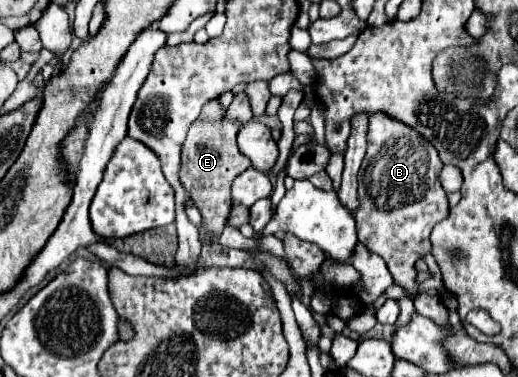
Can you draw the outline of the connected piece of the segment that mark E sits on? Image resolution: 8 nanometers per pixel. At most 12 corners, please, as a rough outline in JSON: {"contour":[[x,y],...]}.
{"contour":[[209,101],[181,149],[181,185],[217,239],[251,161],[239,121]]}

